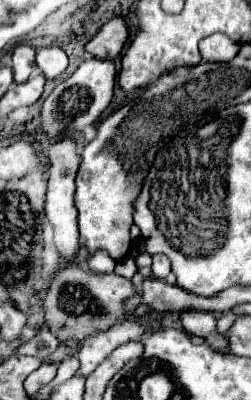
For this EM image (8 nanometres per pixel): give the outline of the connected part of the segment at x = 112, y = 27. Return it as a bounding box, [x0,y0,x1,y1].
[85,17,129,59]

